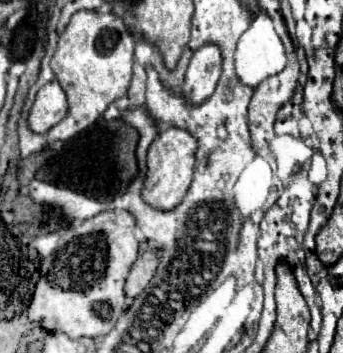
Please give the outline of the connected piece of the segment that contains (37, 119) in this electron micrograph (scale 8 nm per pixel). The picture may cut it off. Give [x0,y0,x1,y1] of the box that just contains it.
[27,81,67,135]

